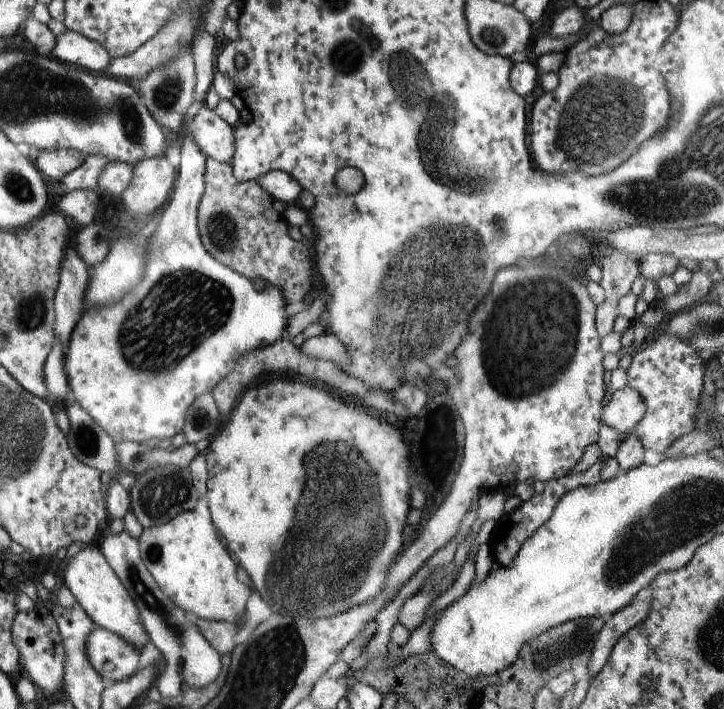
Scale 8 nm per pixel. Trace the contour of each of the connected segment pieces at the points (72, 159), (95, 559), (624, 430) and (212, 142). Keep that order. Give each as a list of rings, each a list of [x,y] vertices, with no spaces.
[[[66,148],[58,151],[40,151],[37,168],[52,180],[64,178],[68,172],[76,170],[84,164],[87,156],[78,150]]]
[[[90,545],[83,546],[69,559],[69,565],[65,567],[63,576],[65,585],[70,589],[70,592],[73,592],[78,604],[97,627],[124,637],[138,650],[144,647],[148,640],[148,632],[141,621],[139,610],[101,550]]]
[[[628,386],[615,389],[610,401],[602,407],[601,422],[610,425],[621,436],[631,434],[645,415],[646,405],[639,392]]]
[[[205,105],[192,120],[194,142],[207,158],[217,162],[231,163],[234,156],[234,129]]]

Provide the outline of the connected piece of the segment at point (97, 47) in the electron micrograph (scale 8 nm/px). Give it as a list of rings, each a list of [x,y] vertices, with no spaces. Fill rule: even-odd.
[[[70,30],[56,37],[52,52],[54,52],[54,59],[59,62],[74,64],[90,73],[104,74],[113,59],[100,42]]]

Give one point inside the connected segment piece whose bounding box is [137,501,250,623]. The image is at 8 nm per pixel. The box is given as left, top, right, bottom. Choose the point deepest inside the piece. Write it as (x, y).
(187, 558)

